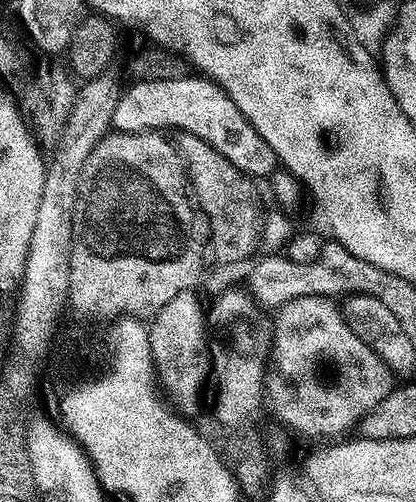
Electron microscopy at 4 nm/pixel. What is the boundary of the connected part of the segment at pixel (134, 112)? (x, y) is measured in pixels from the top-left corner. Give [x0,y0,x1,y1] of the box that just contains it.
[112,76,280,180]

